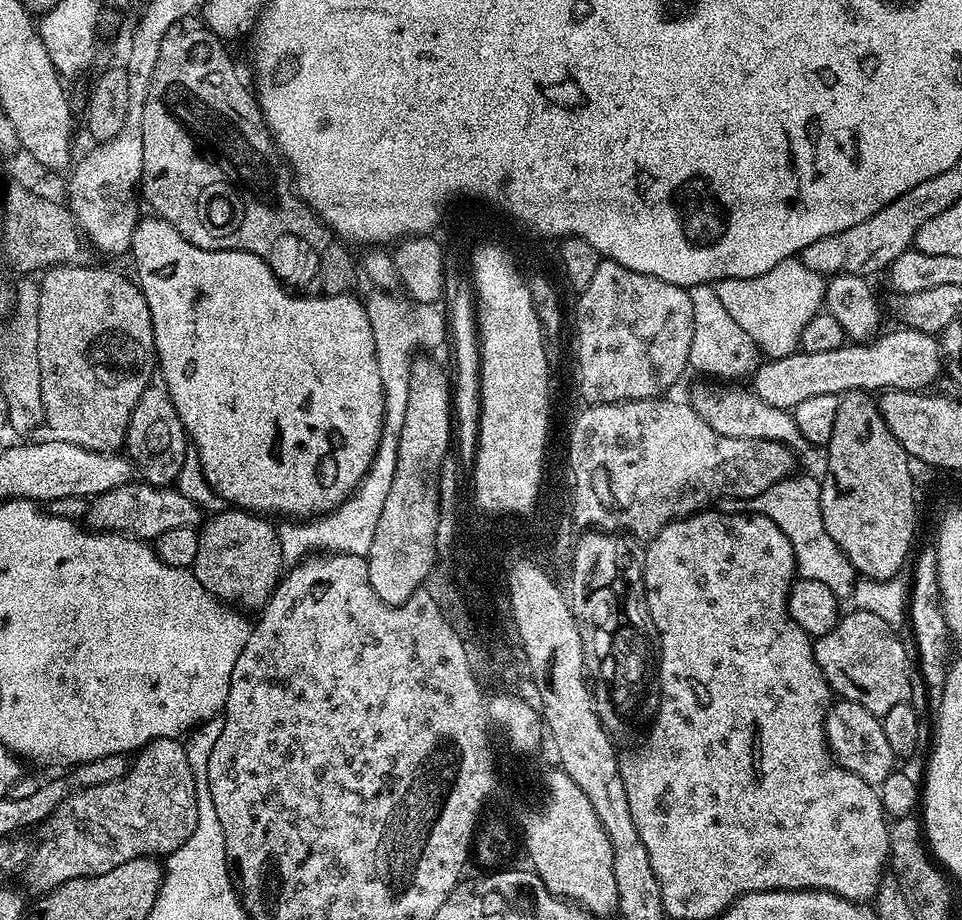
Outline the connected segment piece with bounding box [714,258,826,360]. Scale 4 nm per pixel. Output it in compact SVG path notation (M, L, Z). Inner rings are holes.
M793 258L778 262L774 270L766 270L766 274L761 276L749 280L717 280L714 287L718 302L726 306L730 318L734 318L734 322L754 338L765 357L777 360L800 348L800 335L806 324L824 308L826 280L821 273L810 270L800 259Z

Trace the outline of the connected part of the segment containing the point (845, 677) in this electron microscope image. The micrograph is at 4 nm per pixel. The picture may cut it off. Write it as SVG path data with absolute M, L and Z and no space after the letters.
M852 610L849 616L841 615L834 630L815 637L816 661L833 693L881 718L893 706L905 703L912 692L914 668L908 665L909 645L896 636L897 629L882 622L878 614Z

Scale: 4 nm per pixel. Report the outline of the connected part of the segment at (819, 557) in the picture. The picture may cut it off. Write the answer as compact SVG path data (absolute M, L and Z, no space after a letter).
M798 476L786 479L755 497L755 511L759 515L769 516L780 527L782 534L786 534L790 546L794 546L796 571L803 579L822 582L842 602L847 601L856 588L858 573L846 558L846 554L842 554L834 538L826 534L820 509L820 480L812 476Z

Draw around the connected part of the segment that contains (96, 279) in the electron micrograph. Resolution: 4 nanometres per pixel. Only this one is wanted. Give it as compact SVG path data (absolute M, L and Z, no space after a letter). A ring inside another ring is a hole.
M76 262L57 264L55 268L43 269L38 280L40 289L38 298L38 366L40 367L42 402L44 403L43 423L48 424L49 430L52 431L49 433L57 440L70 442L74 446L82 446L86 450L112 454L124 448L124 439L128 436L130 414L134 414L134 406L138 406L138 398L142 398L142 390L146 390L146 386L153 383L154 380L154 369L157 367L158 361L156 359L156 343L152 333L150 306L143 294L140 293L139 287L134 286L131 279L128 281L126 277L119 276L118 273L111 272L108 268L79 267L82 266Z

